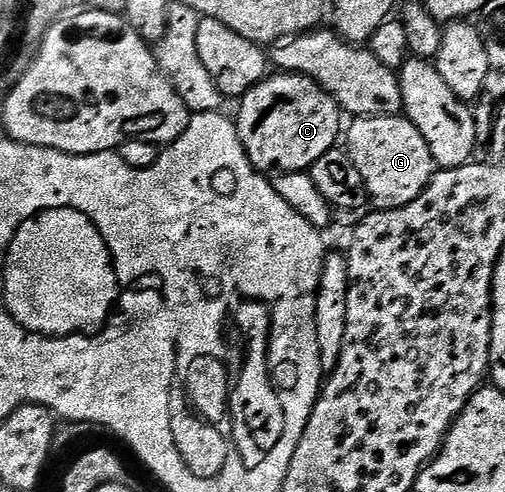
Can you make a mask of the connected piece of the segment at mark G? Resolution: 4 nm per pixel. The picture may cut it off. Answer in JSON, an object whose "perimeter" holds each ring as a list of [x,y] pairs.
{"perimeter":[[[404,116],[396,118],[358,118],[349,130],[347,153],[359,168],[370,199],[385,208],[405,206],[415,200],[429,185],[435,163],[423,136]]]}

